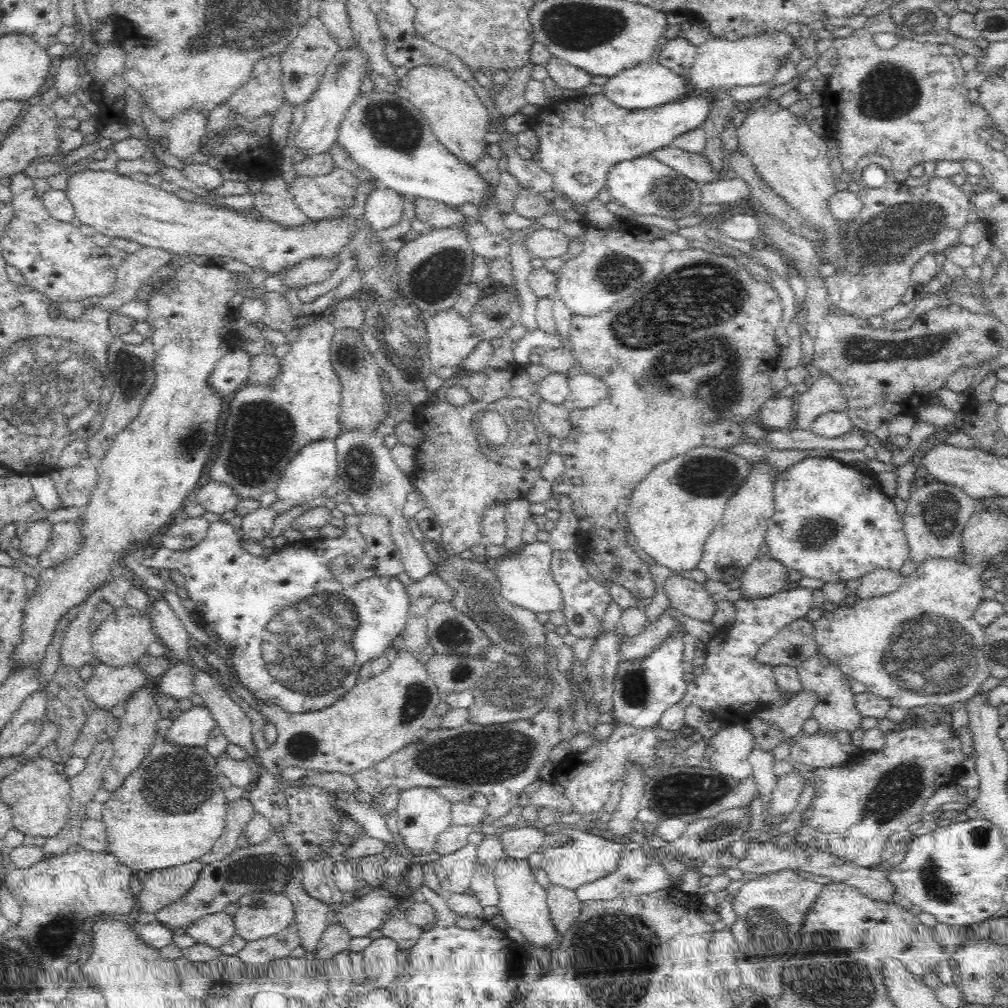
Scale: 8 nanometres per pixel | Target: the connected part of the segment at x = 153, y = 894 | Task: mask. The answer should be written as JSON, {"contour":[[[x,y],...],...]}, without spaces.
{"contour":[[[196,860],[146,873],[142,889],[136,895],[140,901],[140,911],[156,915],[162,908],[180,902],[198,882],[206,866],[207,863]]]}

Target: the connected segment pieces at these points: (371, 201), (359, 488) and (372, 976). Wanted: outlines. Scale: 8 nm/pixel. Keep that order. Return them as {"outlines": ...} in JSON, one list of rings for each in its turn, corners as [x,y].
{"outlines":[[[[378,187],[367,196],[363,218],[374,231],[386,230],[400,227],[404,212],[399,192]]],[[[379,426],[372,432],[370,431],[344,431],[336,439],[337,447],[337,474],[335,478],[335,486],[338,492],[346,494],[347,503],[354,509],[355,515],[362,516],[380,516],[386,518],[390,525],[390,534],[394,544],[401,552],[401,559],[405,571],[410,575],[413,582],[420,581],[426,574],[432,571],[432,562],[424,553],[422,543],[412,535],[408,520],[404,517],[404,506],[408,494],[415,489],[410,477],[396,465],[392,459],[391,450],[385,445],[385,436],[378,433]]],[[[380,937],[361,952],[365,981],[376,988],[388,988],[399,971],[398,945],[392,939]]]]}

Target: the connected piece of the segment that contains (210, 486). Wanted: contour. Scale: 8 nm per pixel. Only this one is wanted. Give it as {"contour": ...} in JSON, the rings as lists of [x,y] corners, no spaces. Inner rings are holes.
{"contour":[[[210,481],[195,492],[196,499],[208,513],[223,515],[236,509],[241,497],[228,484]]]}

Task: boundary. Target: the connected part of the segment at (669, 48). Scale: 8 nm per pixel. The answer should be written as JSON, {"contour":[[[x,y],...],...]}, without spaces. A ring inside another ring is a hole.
{"contour":[[[680,35],[667,41],[658,54],[657,62],[669,68],[674,74],[686,76],[695,61],[697,48]]]}

